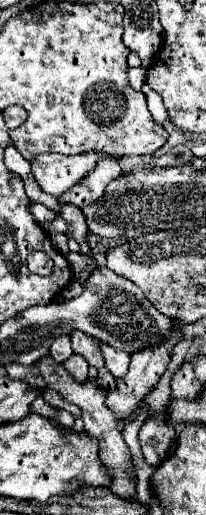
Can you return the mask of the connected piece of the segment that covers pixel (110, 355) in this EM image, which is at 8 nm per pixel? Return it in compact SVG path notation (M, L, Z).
M106 344L100 346L102 354L106 358L106 368L116 376L122 378L128 372L128 364L130 364L130 356L126 352L118 352L116 348L110 348Z

